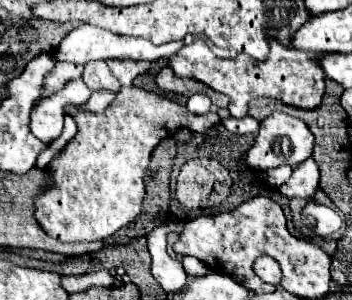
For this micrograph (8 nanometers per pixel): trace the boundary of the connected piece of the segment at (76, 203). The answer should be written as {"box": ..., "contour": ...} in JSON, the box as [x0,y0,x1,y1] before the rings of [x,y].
{"box":[36,86,220,242],"contour":[[[128,86],[104,112],[88,112],[80,106],[66,106],[78,122],[78,134],[66,144],[62,154],[50,162],[54,184],[36,202],[36,220],[52,238],[60,242],[94,242],[116,234],[138,214],[144,198],[144,174],[152,150],[178,128],[206,132],[220,122],[216,110],[192,114],[186,106],[168,96]]]}

